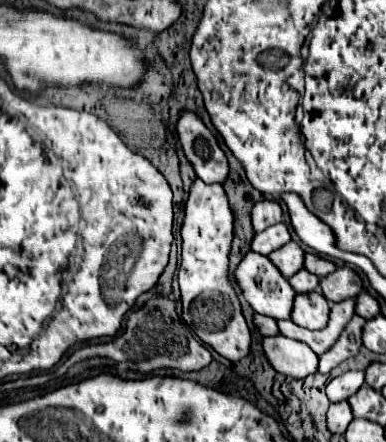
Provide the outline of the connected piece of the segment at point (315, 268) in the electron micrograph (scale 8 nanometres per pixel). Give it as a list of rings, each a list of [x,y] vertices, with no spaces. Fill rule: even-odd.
[[[307,252],[303,268],[309,270],[311,274],[315,274],[315,276],[327,276],[327,274],[331,274],[335,270],[335,264],[321,258],[321,256],[317,256],[317,254],[313,254],[313,252]]]

